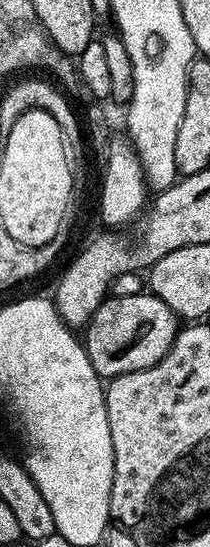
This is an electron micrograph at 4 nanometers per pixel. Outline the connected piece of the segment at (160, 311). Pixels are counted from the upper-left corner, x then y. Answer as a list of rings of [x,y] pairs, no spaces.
[[[146,291],[139,295],[122,297],[109,295],[101,302],[95,315],[85,326],[83,344],[91,359],[91,367],[95,367],[97,376],[102,379],[112,379],[119,375],[127,375],[131,371],[143,371],[147,367],[155,367],[155,363],[159,363],[159,359],[167,355],[171,343],[177,338],[178,328],[179,319],[173,314],[171,307],[167,307],[163,299],[153,296],[152,292]]]

